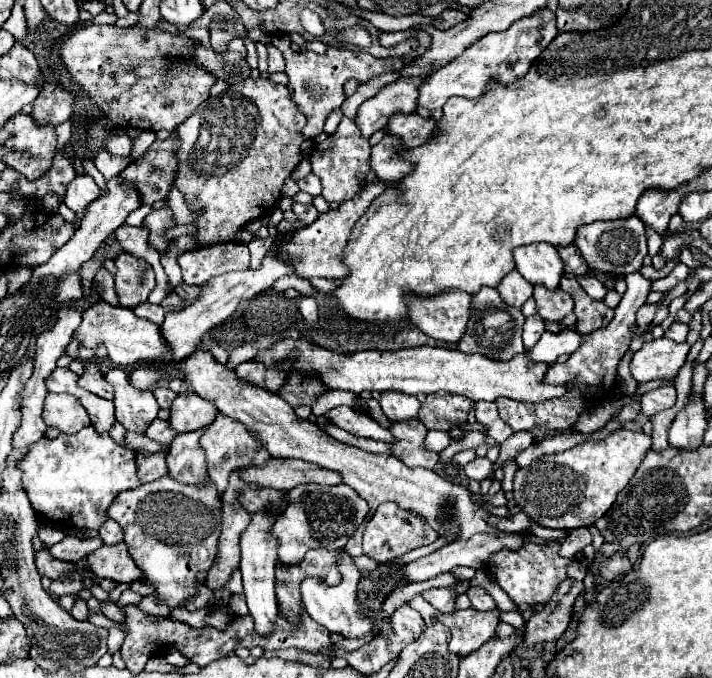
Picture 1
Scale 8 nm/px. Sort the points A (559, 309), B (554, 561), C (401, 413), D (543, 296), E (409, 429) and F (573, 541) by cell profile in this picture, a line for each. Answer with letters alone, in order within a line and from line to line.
A D
B
C
E
F

